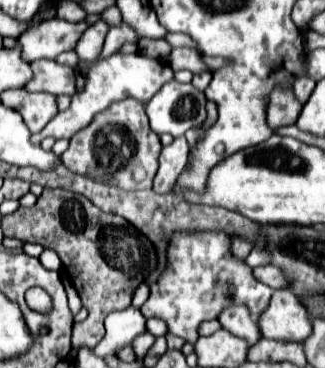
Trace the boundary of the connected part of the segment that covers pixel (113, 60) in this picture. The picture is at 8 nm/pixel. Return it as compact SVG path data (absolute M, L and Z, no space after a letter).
M97 21L95 25L91 25L83 33L81 41L75 47L75 53L79 55L79 63L87 63L85 87L71 97L71 105L69 105L67 111L57 113L57 117L53 117L43 131L33 135L35 143L39 143L39 139L49 137L49 135L55 137L55 139L73 137L77 131L85 129L97 113L105 111L107 107L111 107L117 101L123 101L125 97L133 97L133 99L139 99L139 101L147 103L167 81L173 79L173 69L165 61L151 59L141 51L127 53L127 55L115 53L115 55L111 55L107 59L101 59L99 37L105 37L105 21Z

